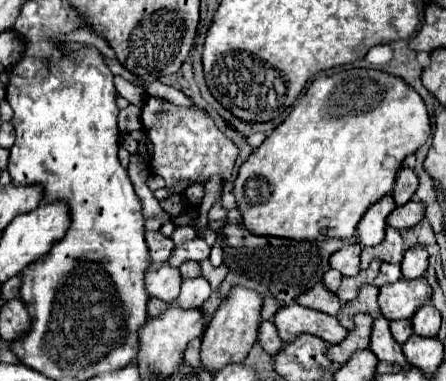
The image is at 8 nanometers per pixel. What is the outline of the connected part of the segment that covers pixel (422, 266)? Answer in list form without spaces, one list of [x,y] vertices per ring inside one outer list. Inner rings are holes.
[[[416,245],[406,251],[402,259],[402,277],[404,279],[418,279],[428,269],[428,251],[424,245]]]

